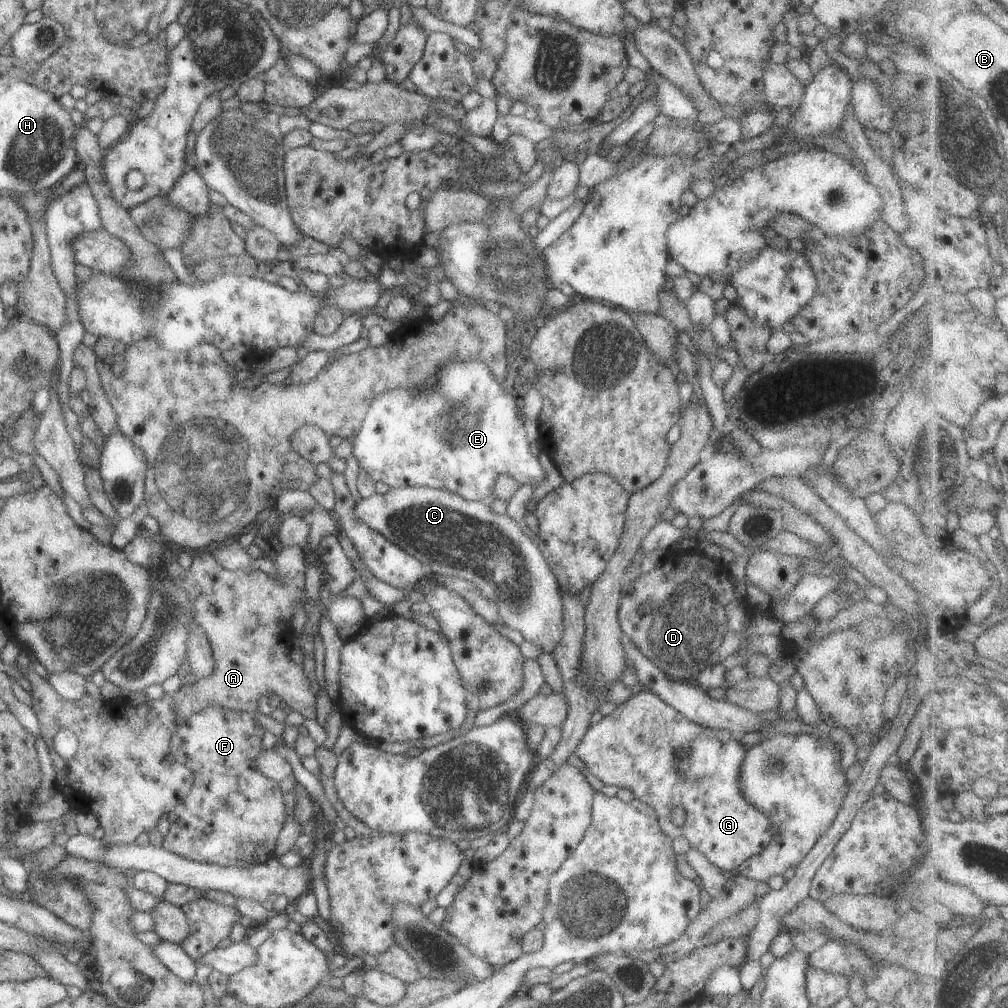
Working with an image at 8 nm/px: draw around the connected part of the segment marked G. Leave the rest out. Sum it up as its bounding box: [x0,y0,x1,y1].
[574,689,777,872]

